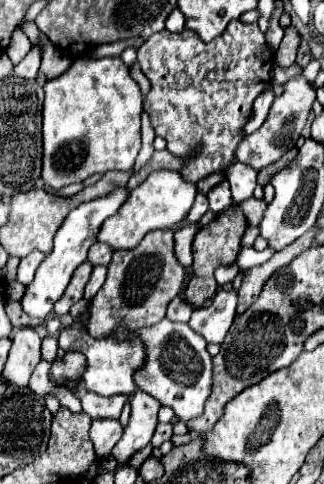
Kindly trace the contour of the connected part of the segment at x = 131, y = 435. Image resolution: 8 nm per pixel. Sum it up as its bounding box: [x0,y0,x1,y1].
[111,390,161,462]

